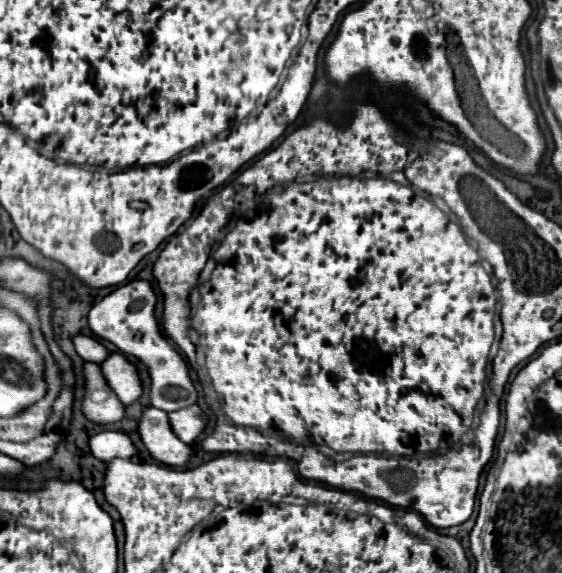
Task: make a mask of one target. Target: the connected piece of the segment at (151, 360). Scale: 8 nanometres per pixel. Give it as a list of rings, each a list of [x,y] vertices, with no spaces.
[[[130,281],[110,295],[106,295],[100,303],[96,303],[88,313],[88,325],[98,339],[114,343],[124,355],[138,357],[150,371],[152,389],[150,403],[156,409],[166,413],[190,407],[198,403],[198,391],[190,379],[190,371],[182,355],[174,349],[168,337],[162,331],[160,321],[156,319],[156,303],[158,297],[148,281]]]

